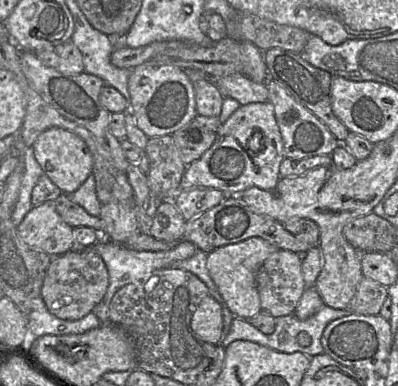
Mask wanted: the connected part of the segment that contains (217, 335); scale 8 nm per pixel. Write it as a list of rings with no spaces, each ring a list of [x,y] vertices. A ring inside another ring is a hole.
[[[211,295],[206,296],[194,312],[191,328],[203,341],[219,345],[223,339],[223,307]]]

